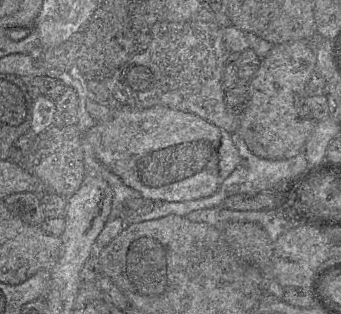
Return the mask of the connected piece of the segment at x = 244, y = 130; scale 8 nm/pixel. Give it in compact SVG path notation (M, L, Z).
M297 40L292 42L286 42L281 44L274 44L270 52L261 59L260 66L255 72L253 77L248 82L248 102L247 106L240 117L240 125L237 130L238 135L244 140L249 150L254 153L256 156L268 159L268 160L284 160L291 157L294 157L301 153L304 149L304 146L313 132L315 126L319 121L311 118L305 108L305 97L306 96L306 84L311 78L312 74L317 71L317 56L314 50L313 45L308 40Z

